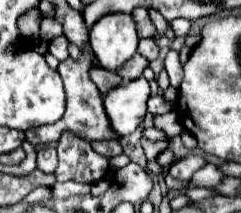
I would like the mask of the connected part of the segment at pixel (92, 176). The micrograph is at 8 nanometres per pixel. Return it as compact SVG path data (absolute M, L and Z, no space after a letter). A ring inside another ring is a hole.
M64 133L58 141L58 167L54 171L58 181L94 183L108 173L108 157L98 155L88 141Z

